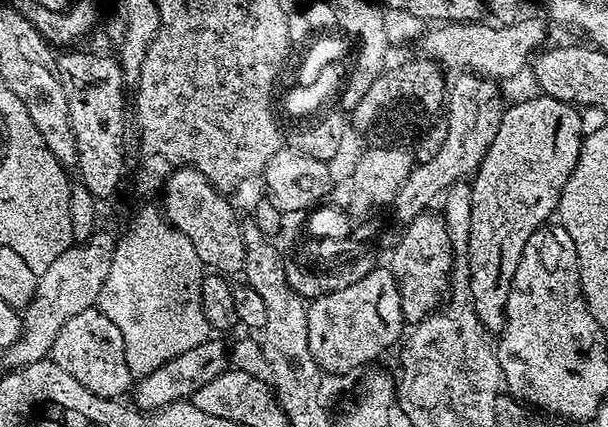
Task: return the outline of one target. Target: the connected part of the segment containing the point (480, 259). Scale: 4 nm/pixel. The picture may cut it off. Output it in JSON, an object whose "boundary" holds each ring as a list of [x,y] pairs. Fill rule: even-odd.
{"boundary":[[[537,94],[505,109],[498,132],[484,159],[471,179],[472,211],[470,212],[470,244],[468,267],[470,268],[470,296],[474,300],[474,312],[491,333],[504,329],[505,306],[509,299],[510,284],[518,270],[518,263],[525,251],[526,242],[541,226],[545,225],[559,209],[560,193],[566,180],[573,174],[581,144],[584,139],[579,109],[571,103],[554,100],[545,94]]]}

